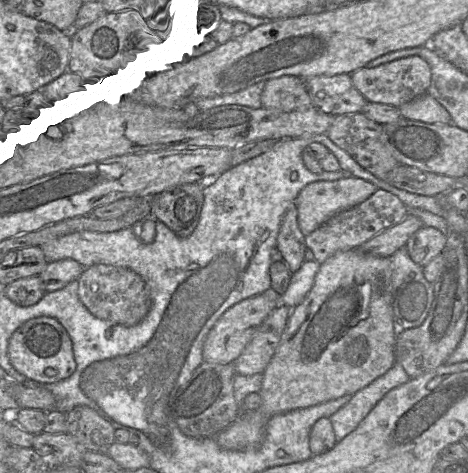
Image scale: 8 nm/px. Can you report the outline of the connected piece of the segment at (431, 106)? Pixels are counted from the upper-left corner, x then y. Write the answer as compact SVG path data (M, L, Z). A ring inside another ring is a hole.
M425 93L399 107L402 118L425 123L452 123L448 111L431 95Z

